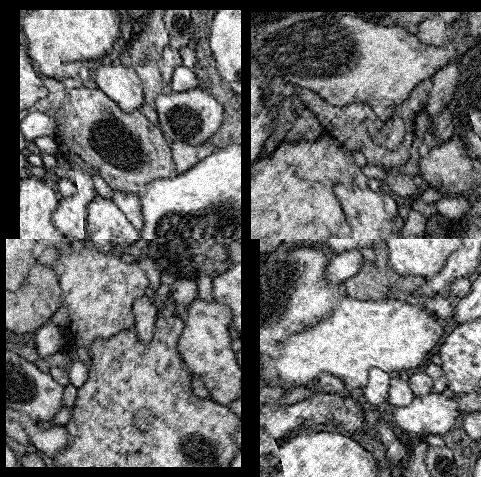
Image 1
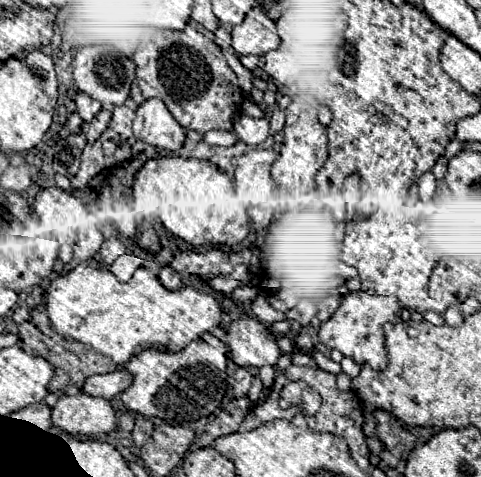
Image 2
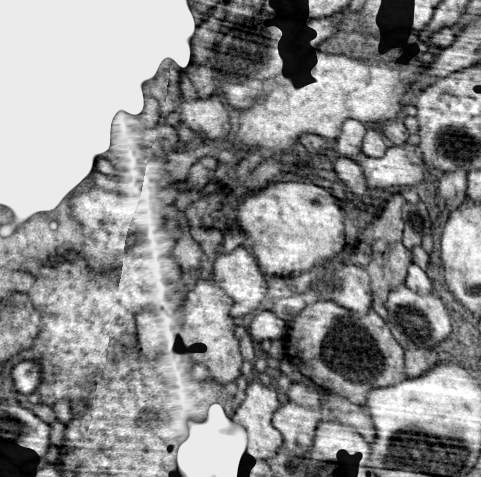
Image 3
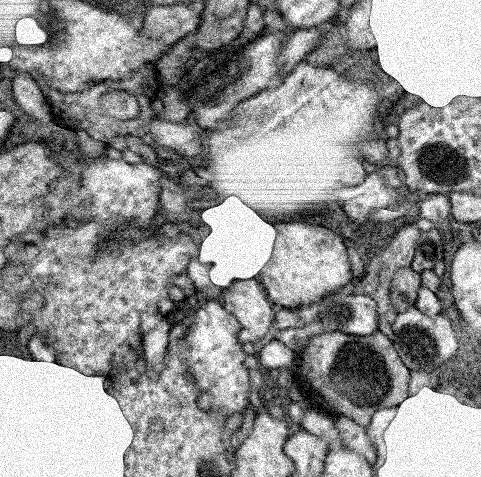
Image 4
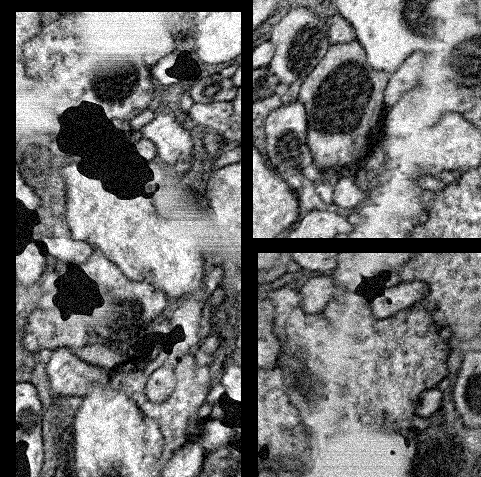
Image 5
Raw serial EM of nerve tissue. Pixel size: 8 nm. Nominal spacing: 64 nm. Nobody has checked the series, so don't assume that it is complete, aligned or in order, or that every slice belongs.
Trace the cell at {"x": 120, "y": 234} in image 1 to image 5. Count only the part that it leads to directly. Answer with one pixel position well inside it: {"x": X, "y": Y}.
{"x": 475, "y": 54}

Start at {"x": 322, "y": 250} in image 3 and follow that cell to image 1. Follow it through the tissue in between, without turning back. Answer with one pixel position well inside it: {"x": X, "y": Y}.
{"x": 67, "y": 19}

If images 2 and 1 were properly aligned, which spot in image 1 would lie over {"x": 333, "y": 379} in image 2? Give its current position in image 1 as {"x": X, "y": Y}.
{"x": 366, "y": 158}

